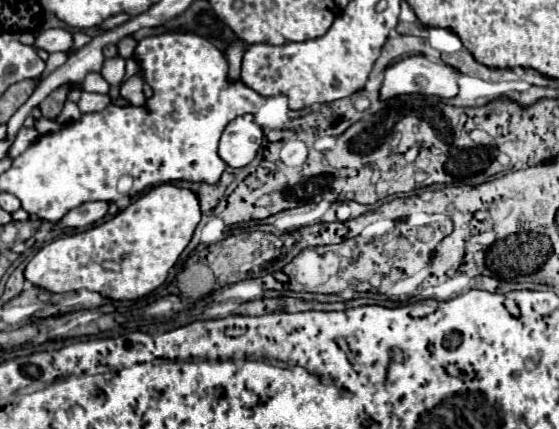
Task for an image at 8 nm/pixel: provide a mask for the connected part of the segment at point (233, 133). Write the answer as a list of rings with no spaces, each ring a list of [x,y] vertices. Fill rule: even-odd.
[[[241,115],[233,119],[219,141],[219,157],[229,167],[245,167],[249,165],[263,141],[263,129],[255,123],[253,115]]]

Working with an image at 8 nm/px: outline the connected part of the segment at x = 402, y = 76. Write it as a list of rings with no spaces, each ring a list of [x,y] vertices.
[[[409,55],[393,65],[389,65],[383,73],[383,83],[379,89],[379,99],[389,101],[399,95],[427,95],[427,97],[441,97],[441,99],[451,99],[459,93],[457,85],[457,69],[445,63],[437,63],[427,59],[425,55]]]

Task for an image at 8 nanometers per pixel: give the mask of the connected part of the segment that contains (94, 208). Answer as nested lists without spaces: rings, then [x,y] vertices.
[[[107,201],[83,203],[83,205],[75,207],[73,211],[69,211],[59,223],[55,223],[55,227],[87,227],[87,225],[93,225],[95,221],[105,217],[107,209],[109,209]]]

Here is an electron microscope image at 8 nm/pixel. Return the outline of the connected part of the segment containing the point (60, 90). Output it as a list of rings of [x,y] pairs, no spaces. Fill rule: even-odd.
[[[69,85],[57,87],[47,99],[43,99],[39,103],[39,111],[41,111],[41,115],[45,119],[55,119],[61,113],[61,109],[63,109],[63,105],[67,101],[67,91],[69,91]]]

